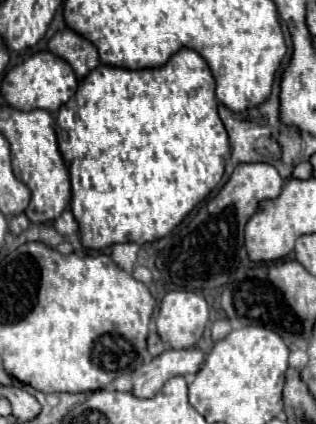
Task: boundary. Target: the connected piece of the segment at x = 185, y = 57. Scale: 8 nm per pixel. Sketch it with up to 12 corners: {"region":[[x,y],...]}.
{"region":[[193,49],[56,114],[82,245],[169,235],[230,154]]}

